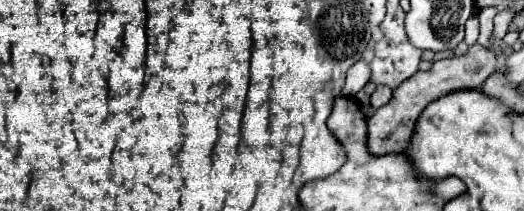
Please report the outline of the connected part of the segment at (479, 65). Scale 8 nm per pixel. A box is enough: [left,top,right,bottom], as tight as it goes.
[368,43,498,155]

